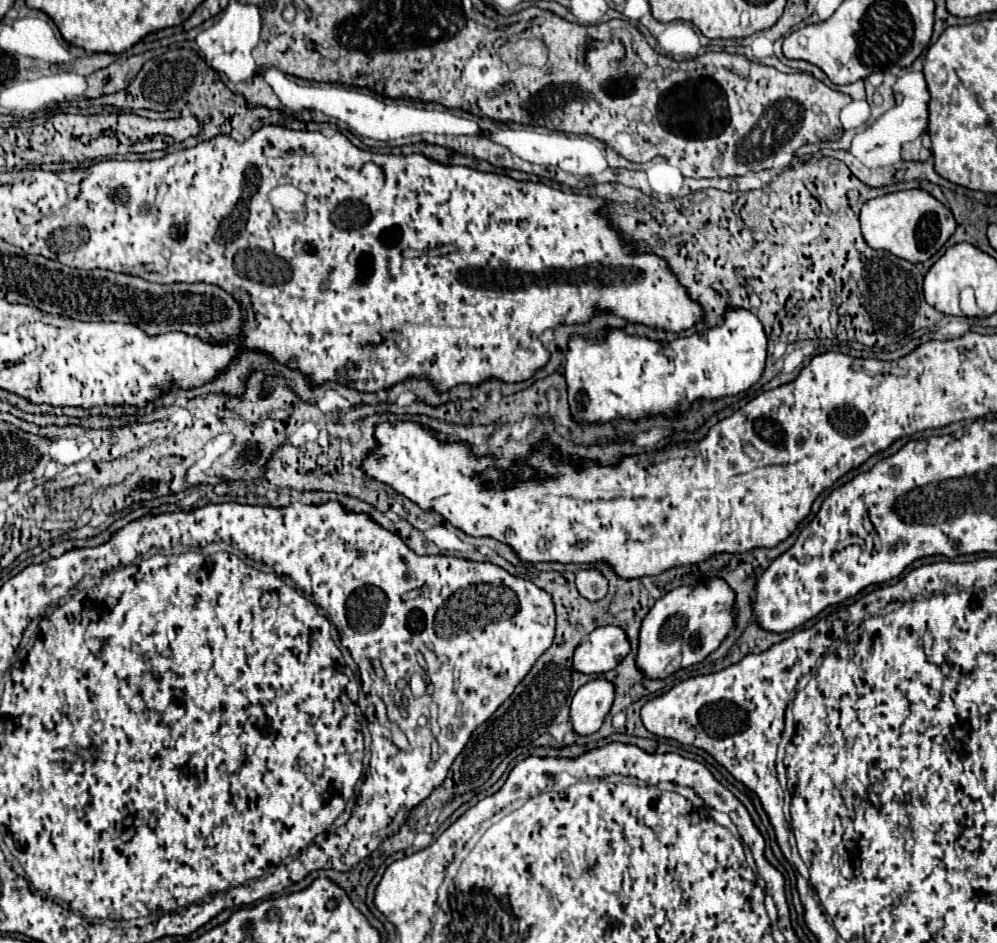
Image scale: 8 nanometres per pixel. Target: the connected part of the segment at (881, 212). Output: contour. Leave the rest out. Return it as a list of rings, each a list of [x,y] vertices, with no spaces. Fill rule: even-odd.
[[[911,189],[869,199],[861,209],[861,231],[869,247],[885,249],[911,263],[923,263],[953,235],[955,219],[953,213],[927,191]]]

